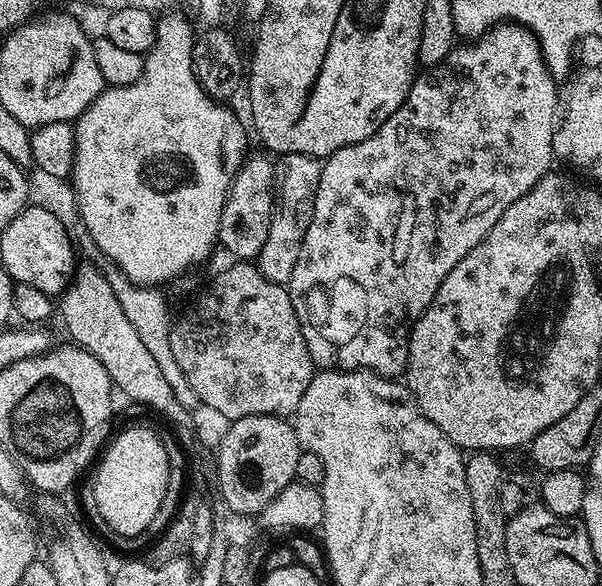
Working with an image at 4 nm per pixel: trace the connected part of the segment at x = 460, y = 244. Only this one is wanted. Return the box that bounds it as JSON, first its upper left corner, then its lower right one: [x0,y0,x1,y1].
[286,23,558,380]

